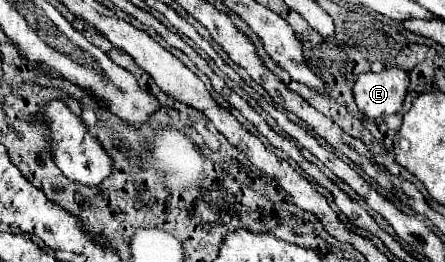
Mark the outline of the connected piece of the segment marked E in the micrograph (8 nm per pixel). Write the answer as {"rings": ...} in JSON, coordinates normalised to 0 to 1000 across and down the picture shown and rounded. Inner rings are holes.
{"rings":[[[863,260],[854,282],[818,275],[796,321],[796,374],[818,450],[858,466],[863,443],[894,435],[917,359],[917,275]]]}

